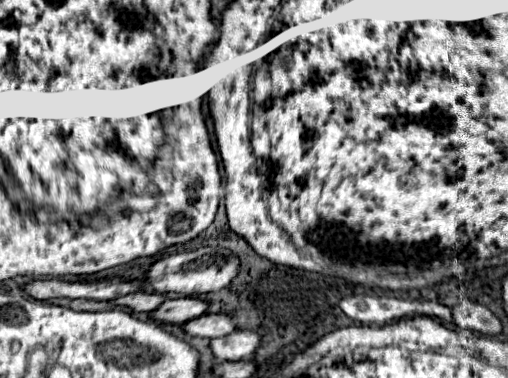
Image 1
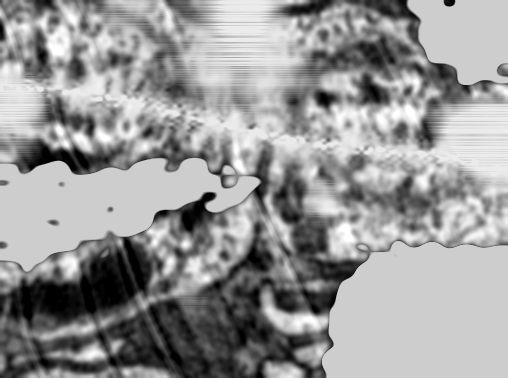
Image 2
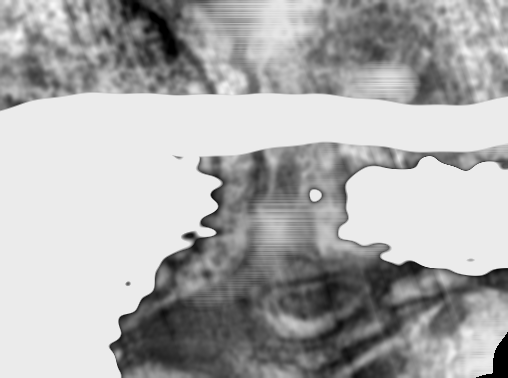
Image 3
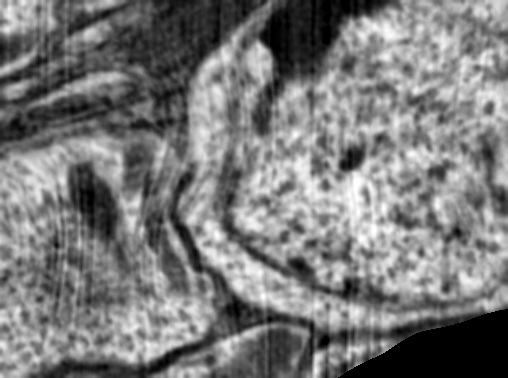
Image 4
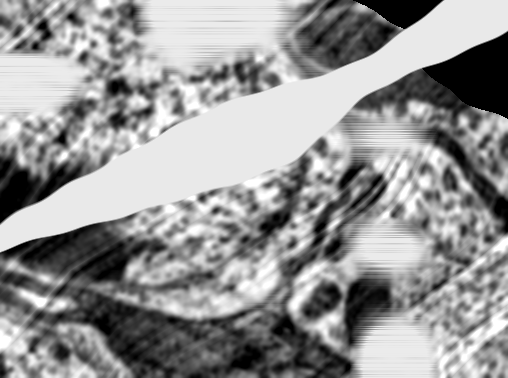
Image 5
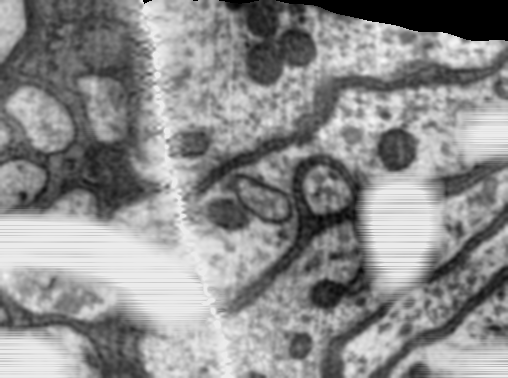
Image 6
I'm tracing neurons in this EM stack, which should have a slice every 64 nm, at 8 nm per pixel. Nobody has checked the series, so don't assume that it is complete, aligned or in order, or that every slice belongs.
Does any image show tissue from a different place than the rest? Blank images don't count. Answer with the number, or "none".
6

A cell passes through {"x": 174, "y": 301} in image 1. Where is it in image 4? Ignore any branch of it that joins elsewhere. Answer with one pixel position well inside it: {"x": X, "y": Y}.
{"x": 55, "y": 64}

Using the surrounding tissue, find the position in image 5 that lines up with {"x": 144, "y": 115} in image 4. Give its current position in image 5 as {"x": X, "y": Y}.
{"x": 268, "y": 335}

